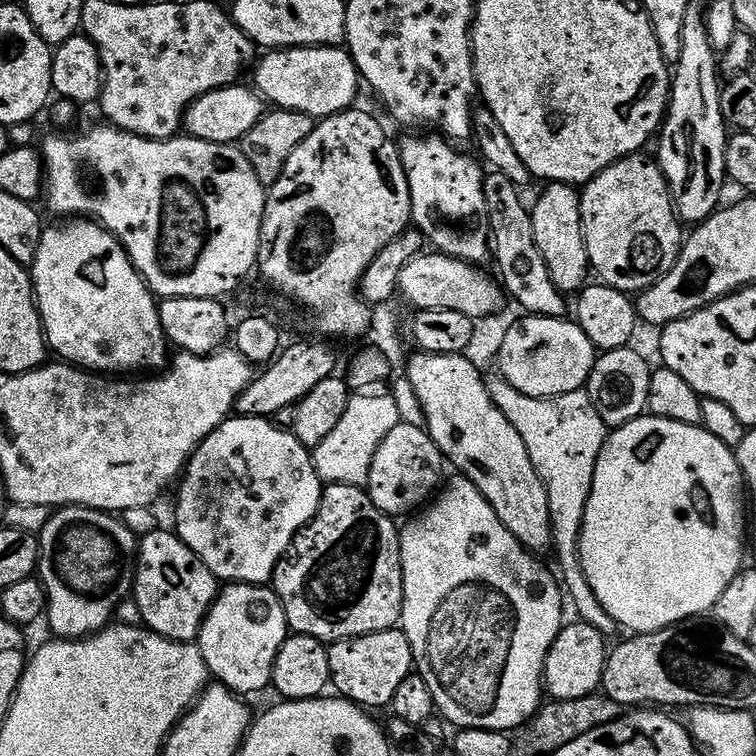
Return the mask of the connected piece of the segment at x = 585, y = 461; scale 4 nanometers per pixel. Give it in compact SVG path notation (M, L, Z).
M499 378L489 379L487 385L498 410L502 410L510 426L514 426L518 434L522 434L522 442L526 442L526 454L530 454L530 462L534 462L534 470L538 470L538 478L542 478L546 486L552 531L550 548L551 551L556 551L555 567L558 569L567 603L568 600L572 603L573 610L580 615L577 617L583 623L594 626L605 634L617 631L616 621L610 614L606 614L602 602L594 598L594 590L590 590L586 574L582 574L582 562L576 553L582 510L586 510L590 478L594 478L594 462L598 458L598 450L602 450L606 435L606 426L602 418L598 418L598 410L594 410L588 393L584 390L567 392L561 396L527 396Z

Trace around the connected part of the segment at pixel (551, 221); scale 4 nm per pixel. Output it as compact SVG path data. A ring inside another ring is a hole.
M548 182L540 197L530 204L534 242L550 270L554 286L559 292L576 294L584 288L590 276L588 255L584 249L584 235L580 229L580 194L573 185Z

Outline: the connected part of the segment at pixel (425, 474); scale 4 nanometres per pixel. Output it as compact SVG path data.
M396 424L394 430L378 442L378 450L374 450L368 471L367 494L378 510L393 518L400 518L403 512L415 513L437 491L441 483L440 464L442 457L438 446L421 425Z

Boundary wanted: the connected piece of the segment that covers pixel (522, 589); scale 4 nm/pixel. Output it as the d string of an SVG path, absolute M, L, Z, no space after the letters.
M463 478L455 479L450 481L448 485L445 483L435 493L431 503L419 514L413 515L409 519L413 520L405 528L403 525L399 529L400 565L402 566L402 586L404 587L399 627L406 634L406 638L410 642L412 663L415 671L419 672L422 678L426 678L426 686L430 686L430 694L434 694L436 712L439 715L444 715L450 723L456 724L455 727L457 729L485 728L486 730L507 733L509 731L508 728L517 727L516 729L519 729L521 725L536 713L537 708L542 703L540 692L542 696L544 659L554 642L554 638L560 633L562 627L562 619L560 620L562 588L558 583L557 577L554 575L553 569L551 567L548 569L540 561L540 558L537 558L528 549L524 548L518 542L518 538L514 538L514 534L510 534L510 530L506 530L506 526L502 526L502 522L498 522L498 514L494 514L490 502L478 490L478 486L474 486Z

